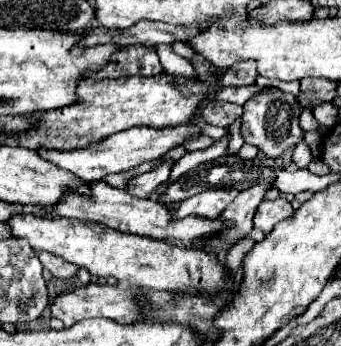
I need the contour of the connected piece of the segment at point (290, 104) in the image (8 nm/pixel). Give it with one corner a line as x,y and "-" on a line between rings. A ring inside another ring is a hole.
268,87
262,89
260,93
256,93
256,97
248,99
244,103
244,113
242,113
242,137
246,143
258,147
266,157
276,159
280,157
286,149
294,147
296,143
300,143
304,139
304,131
298,125
298,117
300,117
302,109
298,105
298,101
294,99
294,95
284,93
276,87
-
284,143
284,151
276,151
276,147
280,147

